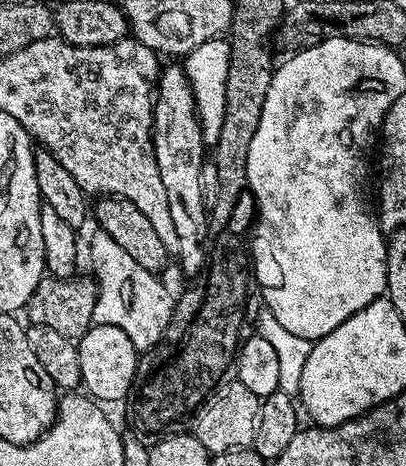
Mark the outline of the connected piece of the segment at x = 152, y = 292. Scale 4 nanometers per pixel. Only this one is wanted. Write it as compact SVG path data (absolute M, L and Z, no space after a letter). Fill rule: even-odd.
M97 228L94 231L93 239L89 242L89 258L93 261L91 274L97 283L94 323L96 325L114 325L116 328L121 328L131 338L131 342L133 342L134 348L138 352L151 350L156 346L157 341L161 339L161 335L165 333L166 328L169 327L175 305L174 295L169 295L168 288L160 282L161 278L158 275L143 268L105 230Z

